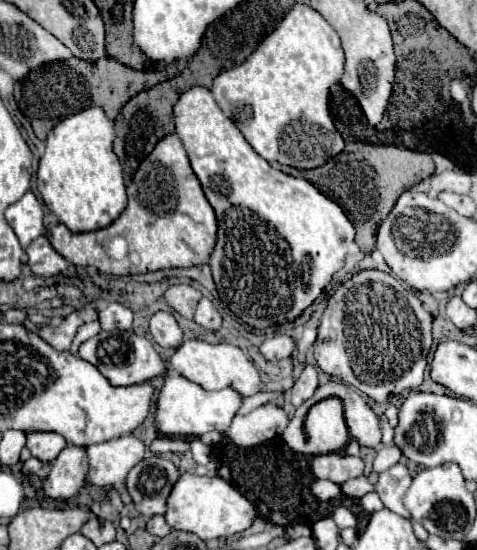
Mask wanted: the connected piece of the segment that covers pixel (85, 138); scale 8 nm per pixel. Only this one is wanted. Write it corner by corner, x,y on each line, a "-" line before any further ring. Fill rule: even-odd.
98,105
66,117
46,137
46,151
36,171
38,191
56,219
74,233
102,229
126,207
122,167
112,151
112,141
114,123

